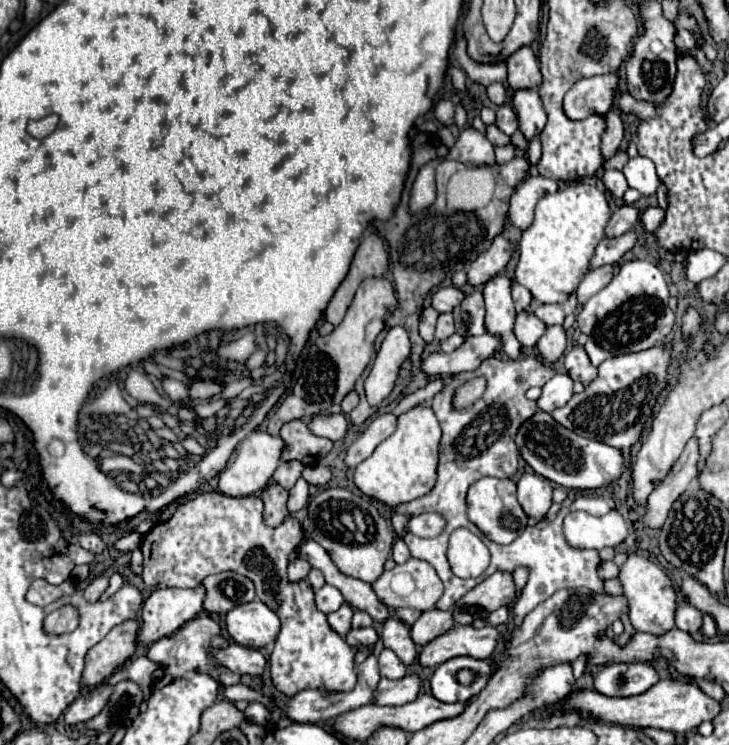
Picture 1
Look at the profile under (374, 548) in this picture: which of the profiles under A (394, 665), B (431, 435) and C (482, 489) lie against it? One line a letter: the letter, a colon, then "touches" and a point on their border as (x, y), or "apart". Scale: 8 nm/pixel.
A: apart
B: touches (365, 495)
C: apart

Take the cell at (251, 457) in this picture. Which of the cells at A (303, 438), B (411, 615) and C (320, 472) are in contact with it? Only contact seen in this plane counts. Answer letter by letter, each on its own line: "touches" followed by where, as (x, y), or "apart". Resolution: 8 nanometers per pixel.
A: touches (282, 448)
B: apart
C: apart

